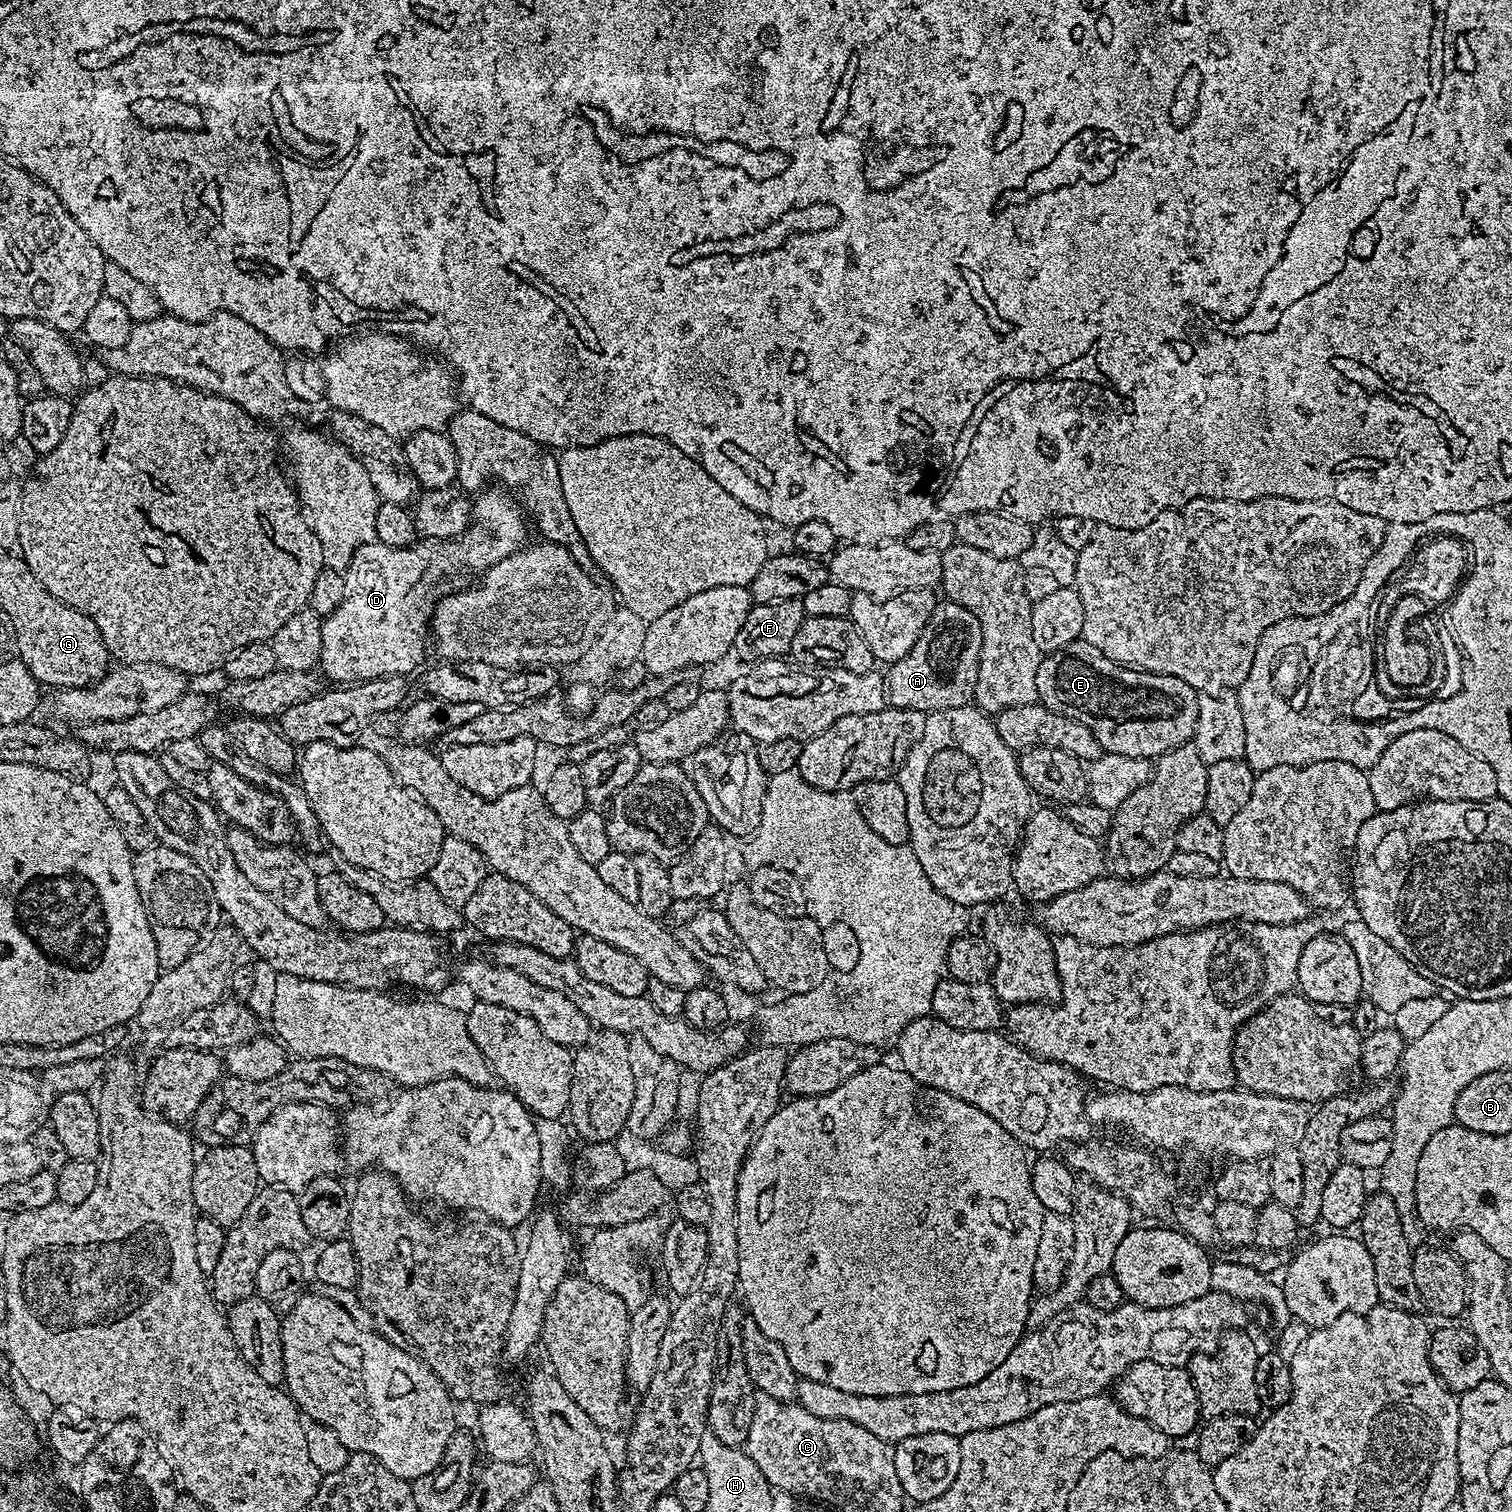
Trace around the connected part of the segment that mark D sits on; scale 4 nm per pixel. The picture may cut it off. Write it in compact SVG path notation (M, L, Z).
M485 491L483 494L477 495L476 509L472 512L472 522L467 528L466 532L462 536L462 540L446 540L446 538L439 539L421 539L415 542L413 545L409 545L406 548L391 548L385 544L379 542L373 542L370 544L364 544L358 551L352 555L352 562L350 565L350 579L348 580L348 593L346 598L342 602L342 606L338 606L338 610L334 610L334 614L323 617L324 625L322 626L322 654L320 655L319 667L324 668L326 675L340 686L351 686L362 680L379 680L386 676L403 676L407 677L408 672L412 672L420 664L420 659L424 656L424 635L427 637L430 632L429 620L430 612L424 607L428 604L428 596L430 590L440 581L456 575L458 572L464 570L477 570L477 572L483 572L485 569L492 565L496 565L502 559L511 556L513 553L519 553L521 551L524 539L528 536L529 525L524 524L492 524L492 516L496 516L504 507L507 506L508 500L504 496L495 496L494 493Z

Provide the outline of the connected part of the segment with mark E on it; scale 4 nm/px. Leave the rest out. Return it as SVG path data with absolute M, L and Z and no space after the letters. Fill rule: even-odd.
M1082 638L1062 646L1056 652L1049 652L1041 659L1038 666L1039 703L1066 718L1074 718L1087 726L1094 738L1104 747L1107 754L1118 754L1135 760L1151 761L1169 752L1180 744L1187 744L1194 734L1198 716L1196 689L1191 688L1182 678L1159 676L1156 672L1142 672L1138 668L1125 668L1116 664L1098 646L1090 646Z

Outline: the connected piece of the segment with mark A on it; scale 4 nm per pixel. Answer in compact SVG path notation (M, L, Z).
M941 599L930 614L922 634L918 634L918 642L914 642L912 649L887 669L887 703L893 708L918 710L925 714L936 712L939 708L965 707L970 700L969 681L967 684L964 680L952 679L967 672L969 675L970 669L977 663L977 649L968 648L968 639L974 636L972 623L972 615L965 608L953 600Z

